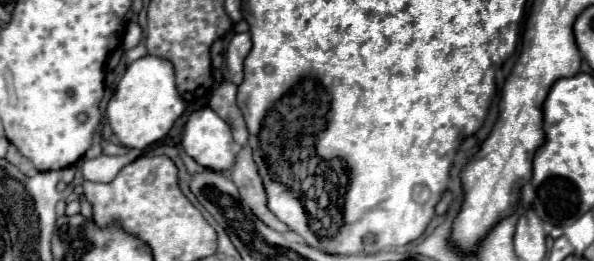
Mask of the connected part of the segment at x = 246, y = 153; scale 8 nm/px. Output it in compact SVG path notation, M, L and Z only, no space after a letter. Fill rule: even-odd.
M244 146L238 156L236 156L236 164L230 172L230 178L232 182L236 184L236 188L240 190L240 196L242 200L250 206L250 210L266 224L270 226L272 230L276 232L288 232L290 228L280 222L266 206L266 190L264 190L264 184L262 184L262 178L258 174L258 168L256 168L256 162L252 158L252 150L248 146Z

